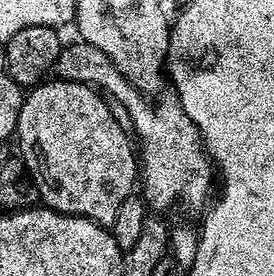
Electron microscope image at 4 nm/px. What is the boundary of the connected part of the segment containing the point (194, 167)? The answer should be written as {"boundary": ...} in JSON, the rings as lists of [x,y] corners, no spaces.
{"boundary":[[[74,40],[75,42],[67,42],[63,50],[59,54],[59,59],[55,61],[54,73],[60,79],[68,82],[86,82],[98,88],[104,95],[111,95],[125,106],[126,112],[132,120],[132,131],[137,139],[137,166],[141,171],[141,197],[148,207],[155,212],[167,212],[171,205],[178,200],[179,197],[191,198],[195,194],[195,190],[191,186],[195,186],[198,182],[203,182],[207,178],[207,166],[209,167],[209,155],[204,147],[203,138],[199,134],[199,129],[193,124],[193,120],[189,120],[189,116],[184,112],[178,101],[159,102],[154,106],[152,99],[146,94],[142,94],[136,86],[130,86],[125,80],[125,76],[121,76],[121,72],[117,72],[117,68],[109,60],[109,56],[105,56],[105,52],[101,52],[101,48],[93,48],[93,44],[82,40]]]}

